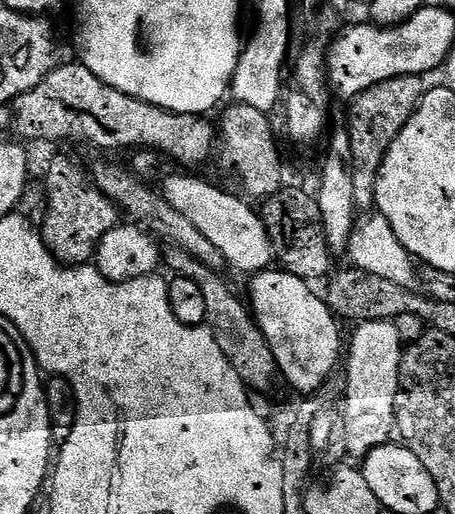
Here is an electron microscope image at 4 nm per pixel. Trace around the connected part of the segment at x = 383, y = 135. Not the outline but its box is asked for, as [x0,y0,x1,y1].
[351,76,425,210]

